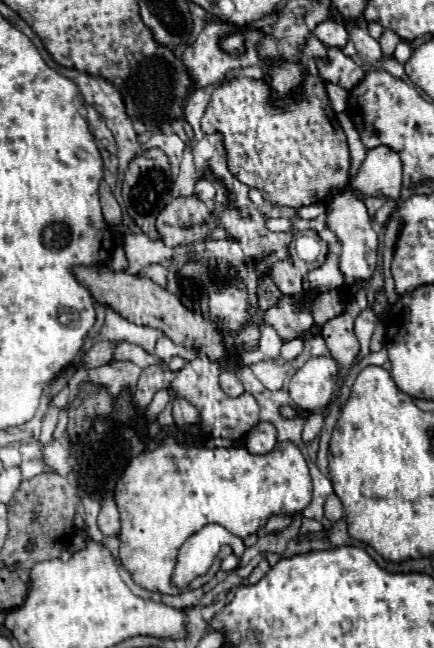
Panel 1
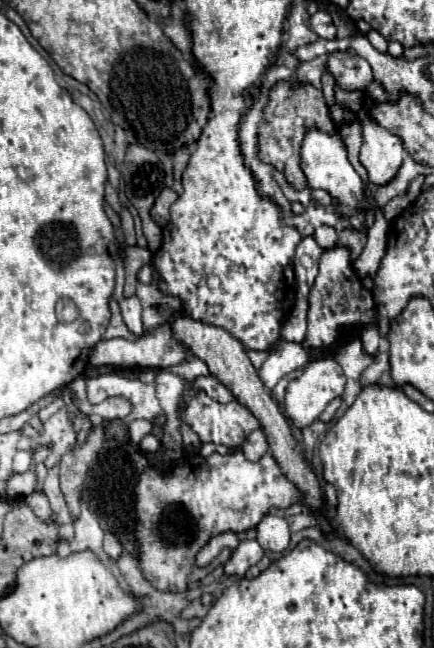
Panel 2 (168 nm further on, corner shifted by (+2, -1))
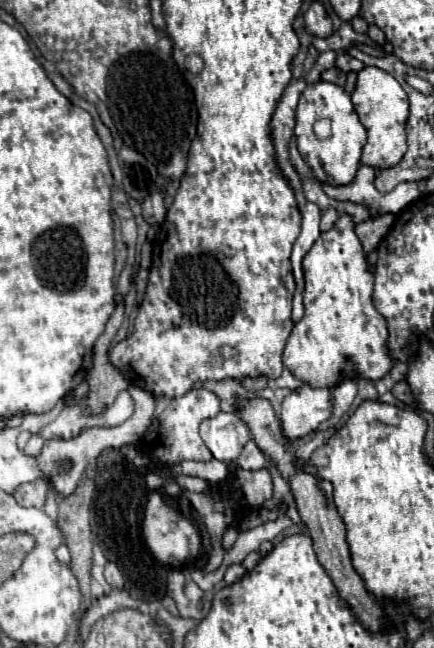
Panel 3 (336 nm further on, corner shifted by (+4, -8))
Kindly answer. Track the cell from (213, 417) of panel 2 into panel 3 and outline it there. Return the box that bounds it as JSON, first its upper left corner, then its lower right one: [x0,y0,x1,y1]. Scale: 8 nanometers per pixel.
[200,412,250,462]

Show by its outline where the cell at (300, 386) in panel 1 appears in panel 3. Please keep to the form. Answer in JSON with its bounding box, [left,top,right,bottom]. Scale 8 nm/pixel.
[280,384,332,440]

